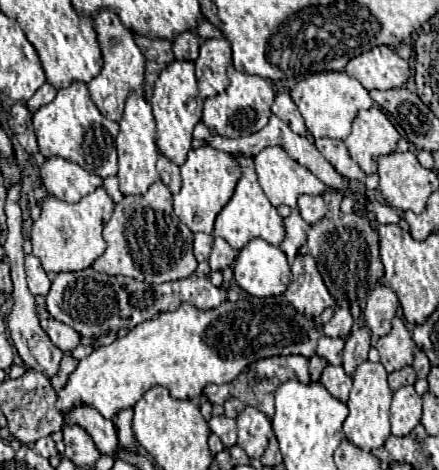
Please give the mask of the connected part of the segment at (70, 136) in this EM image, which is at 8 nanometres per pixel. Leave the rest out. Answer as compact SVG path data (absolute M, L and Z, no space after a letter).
M73 82L71 86L59 90L53 102L49 102L33 114L33 128L39 142L39 150L45 158L61 156L101 178L117 176L115 136L119 132L119 126L107 120L97 110L93 100L89 98L87 84Z

